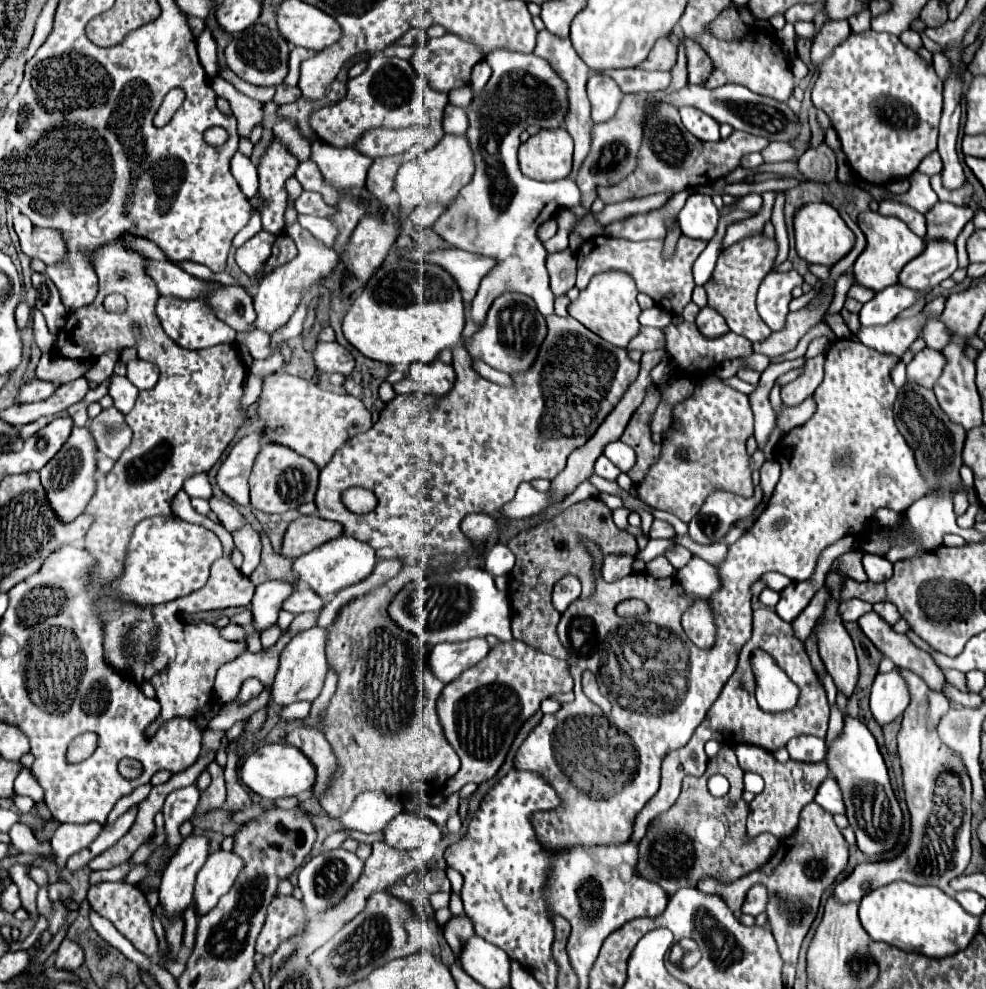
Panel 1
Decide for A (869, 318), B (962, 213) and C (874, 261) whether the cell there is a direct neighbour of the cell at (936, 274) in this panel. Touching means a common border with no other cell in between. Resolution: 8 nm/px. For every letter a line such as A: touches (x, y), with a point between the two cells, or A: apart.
A: touches (909, 288)
B: touches (941, 239)
C: touches (911, 260)

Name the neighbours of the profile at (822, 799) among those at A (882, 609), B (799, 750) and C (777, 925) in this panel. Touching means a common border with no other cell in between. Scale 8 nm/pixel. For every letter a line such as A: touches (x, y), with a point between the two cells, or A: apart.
A: apart
B: apart
C: touches (823, 808)

